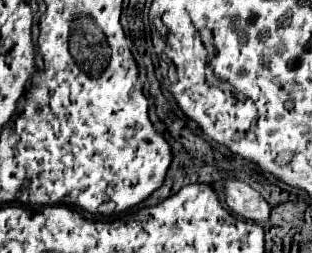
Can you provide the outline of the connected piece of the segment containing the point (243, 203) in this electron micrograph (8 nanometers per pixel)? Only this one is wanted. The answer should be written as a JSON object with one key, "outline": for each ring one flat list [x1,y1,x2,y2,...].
{"outline":[[227,177,223,187,225,187,225,203,229,205,233,213,251,221,259,221,259,223,269,219,271,207,253,187,249,187,247,183,235,177]]}

